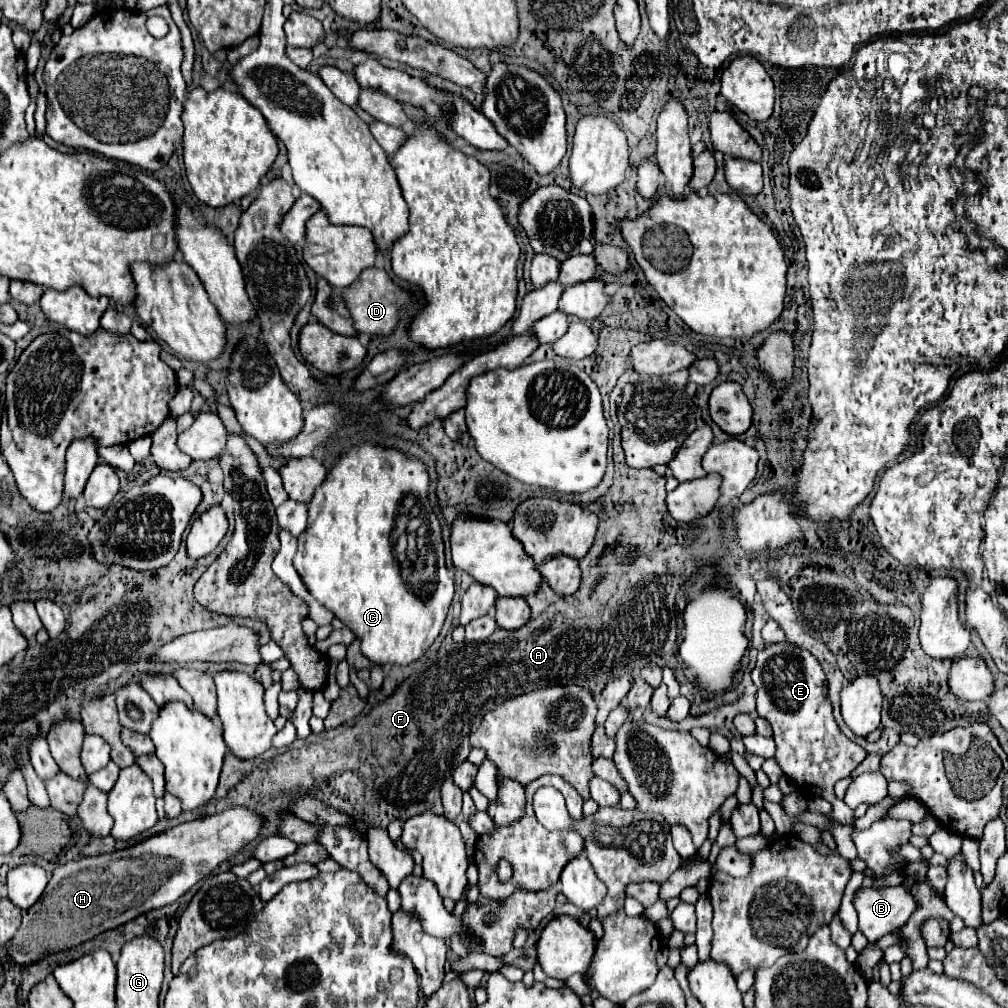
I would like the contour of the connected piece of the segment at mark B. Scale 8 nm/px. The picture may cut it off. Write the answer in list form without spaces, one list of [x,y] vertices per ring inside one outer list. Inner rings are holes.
[[[894,886],[894,888],[858,888],[854,892],[852,904],[858,912],[858,930],[868,938],[868,942],[874,942],[886,934],[890,934],[894,928],[904,926],[910,914],[916,910],[916,902],[910,892],[904,892],[904,886]]]

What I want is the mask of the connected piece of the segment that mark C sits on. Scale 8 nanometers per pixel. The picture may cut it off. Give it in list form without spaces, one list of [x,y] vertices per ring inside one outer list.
[[[364,444],[344,454],[326,482],[316,488],[308,506],[308,526],[298,536],[294,566],[308,592],[356,634],[362,654],[374,666],[406,666],[420,660],[438,638],[454,596],[454,580],[448,576],[440,524],[428,500],[428,482],[430,478],[422,462],[398,450]]]

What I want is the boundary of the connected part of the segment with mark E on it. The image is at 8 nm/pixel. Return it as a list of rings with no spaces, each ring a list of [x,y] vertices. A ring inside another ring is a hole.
[[[788,642],[772,644],[758,652],[758,662],[752,670],[752,682],[758,688],[756,712],[762,718],[768,718],[774,728],[774,760],[782,772],[794,780],[802,794],[828,800],[832,804],[832,812],[828,814],[830,820],[854,824],[854,810],[850,810],[842,800],[836,800],[834,784],[840,778],[846,778],[866,758],[866,752],[840,732],[832,716],[832,704],[828,700],[826,676],[818,660],[808,650],[796,648]]]

